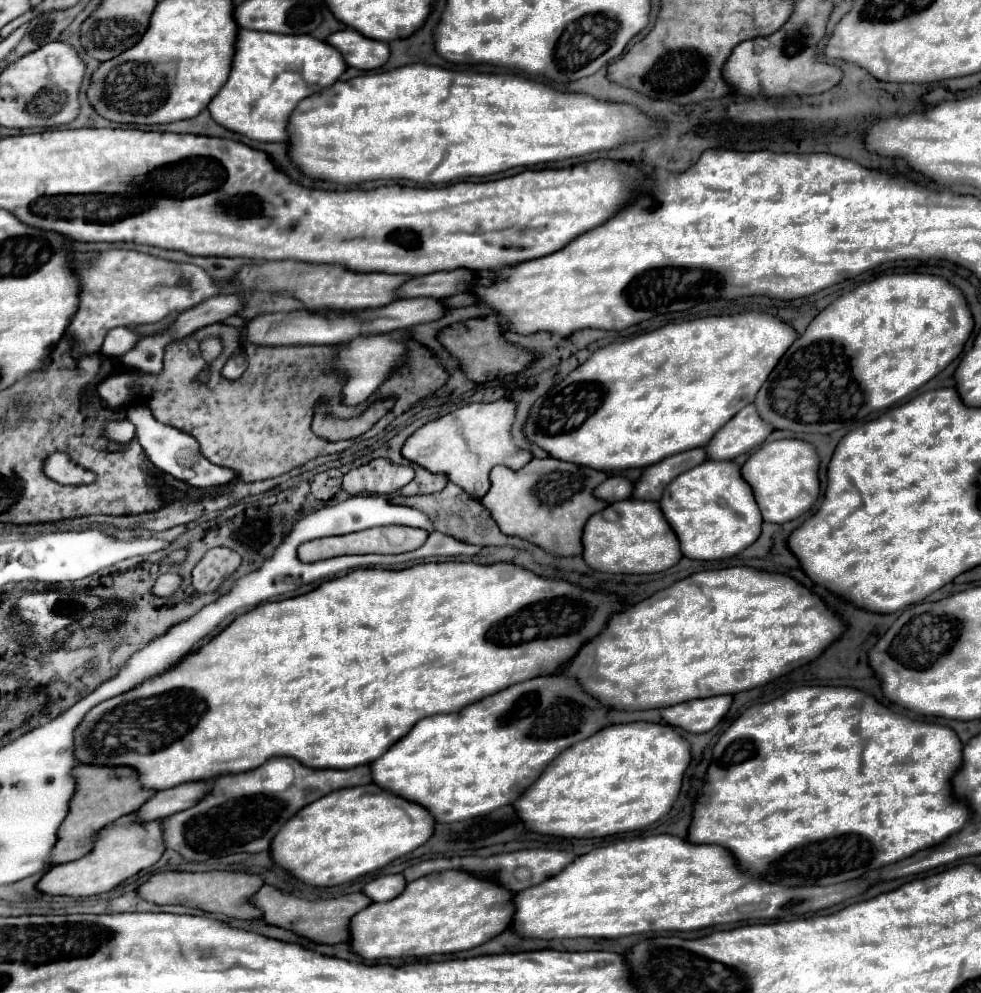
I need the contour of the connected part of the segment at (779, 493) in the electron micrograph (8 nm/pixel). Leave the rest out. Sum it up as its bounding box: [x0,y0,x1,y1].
[741,439,819,523]

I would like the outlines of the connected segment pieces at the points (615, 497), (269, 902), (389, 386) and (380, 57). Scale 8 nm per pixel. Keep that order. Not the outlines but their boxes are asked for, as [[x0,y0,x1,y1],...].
[[595,475,633,503],[251,885,371,945],[379,341,449,417],[325,29,389,71]]

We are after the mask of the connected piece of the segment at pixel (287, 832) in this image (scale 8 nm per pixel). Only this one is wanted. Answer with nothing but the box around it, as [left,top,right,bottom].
[269,785,433,887]

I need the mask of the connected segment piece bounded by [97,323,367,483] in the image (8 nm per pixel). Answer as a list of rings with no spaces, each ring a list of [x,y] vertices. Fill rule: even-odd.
[[[215,323],[195,331],[193,335],[173,345],[189,345],[197,351],[197,343],[205,337],[219,337],[223,343],[223,351],[213,363],[207,363],[201,357],[201,353],[195,353],[197,359],[191,359],[189,369],[163,369],[157,375],[137,371],[109,375],[97,385],[101,401],[109,409],[125,409],[129,405],[129,395],[137,389],[135,401],[147,403],[155,419],[193,435],[201,445],[201,453],[211,463],[235,471],[235,481],[243,483],[279,477],[295,467],[305,465],[315,457],[341,453],[359,441],[353,439],[329,443],[311,431],[311,421],[315,415],[313,409],[319,401],[325,401],[329,405],[331,415],[341,419],[357,417],[367,407],[365,403],[349,409],[341,405],[341,379],[337,379],[337,375],[333,377],[333,373],[327,367],[333,351],[329,345],[259,347],[243,343],[243,349],[247,349],[249,367],[241,379],[231,381],[221,375],[221,369],[225,361],[241,347],[239,329]],[[205,367],[209,367],[211,379],[207,383],[199,383],[197,373]]]

